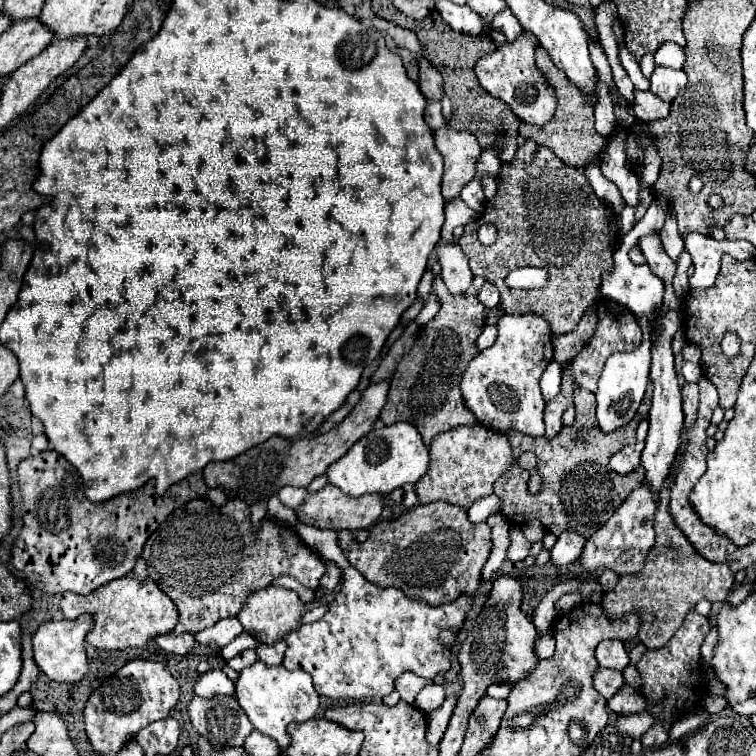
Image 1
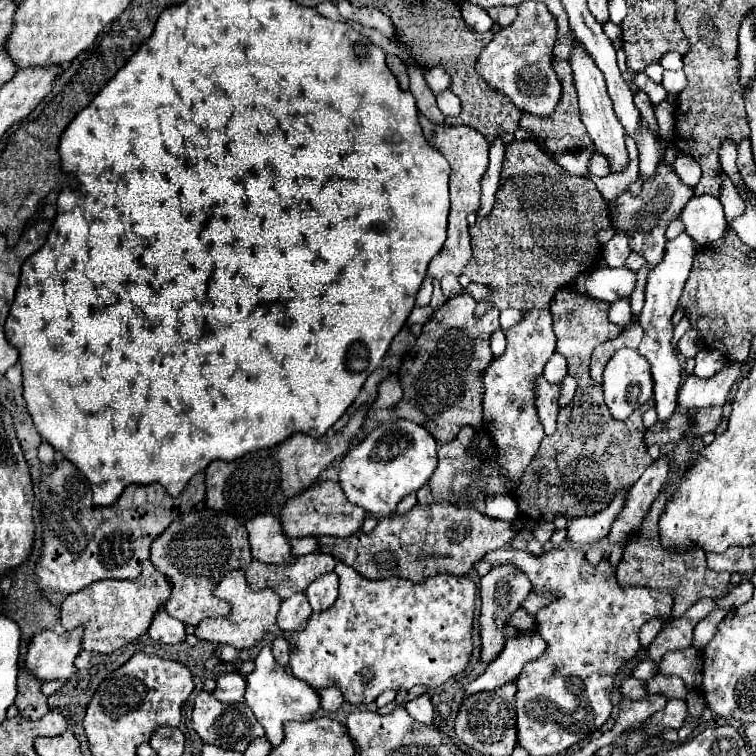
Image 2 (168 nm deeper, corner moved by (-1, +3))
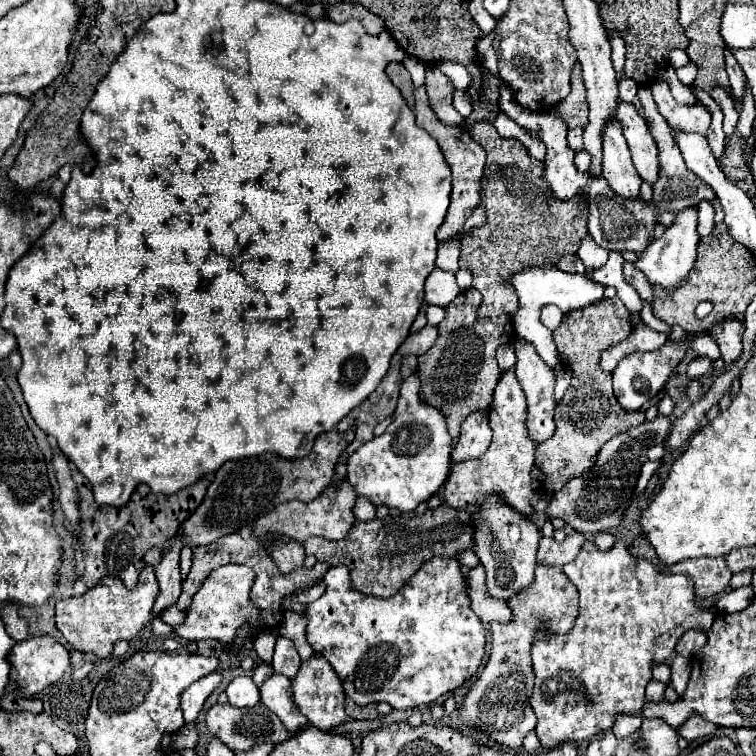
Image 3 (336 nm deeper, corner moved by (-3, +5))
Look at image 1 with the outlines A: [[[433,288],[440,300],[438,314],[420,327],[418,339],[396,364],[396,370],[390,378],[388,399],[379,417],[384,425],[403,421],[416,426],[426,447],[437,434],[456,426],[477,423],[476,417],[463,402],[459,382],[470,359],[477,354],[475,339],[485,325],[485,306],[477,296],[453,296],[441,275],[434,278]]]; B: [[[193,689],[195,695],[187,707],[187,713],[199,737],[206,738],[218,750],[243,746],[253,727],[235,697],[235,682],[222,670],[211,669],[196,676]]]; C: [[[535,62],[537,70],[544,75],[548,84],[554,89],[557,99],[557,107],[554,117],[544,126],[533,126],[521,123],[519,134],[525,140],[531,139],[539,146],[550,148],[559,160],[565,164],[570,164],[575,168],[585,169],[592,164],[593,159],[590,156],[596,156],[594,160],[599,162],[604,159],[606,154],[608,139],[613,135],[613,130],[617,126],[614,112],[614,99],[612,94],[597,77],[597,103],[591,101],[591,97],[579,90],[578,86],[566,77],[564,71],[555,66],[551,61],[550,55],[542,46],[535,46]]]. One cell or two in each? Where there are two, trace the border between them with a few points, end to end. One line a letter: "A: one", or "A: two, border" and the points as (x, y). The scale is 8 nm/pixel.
A: one
B: two, border (195, 695), (206, 698), (217, 694), (234, 695)
C: two, border (596, 104), (593, 108), (594, 128), (607, 140)

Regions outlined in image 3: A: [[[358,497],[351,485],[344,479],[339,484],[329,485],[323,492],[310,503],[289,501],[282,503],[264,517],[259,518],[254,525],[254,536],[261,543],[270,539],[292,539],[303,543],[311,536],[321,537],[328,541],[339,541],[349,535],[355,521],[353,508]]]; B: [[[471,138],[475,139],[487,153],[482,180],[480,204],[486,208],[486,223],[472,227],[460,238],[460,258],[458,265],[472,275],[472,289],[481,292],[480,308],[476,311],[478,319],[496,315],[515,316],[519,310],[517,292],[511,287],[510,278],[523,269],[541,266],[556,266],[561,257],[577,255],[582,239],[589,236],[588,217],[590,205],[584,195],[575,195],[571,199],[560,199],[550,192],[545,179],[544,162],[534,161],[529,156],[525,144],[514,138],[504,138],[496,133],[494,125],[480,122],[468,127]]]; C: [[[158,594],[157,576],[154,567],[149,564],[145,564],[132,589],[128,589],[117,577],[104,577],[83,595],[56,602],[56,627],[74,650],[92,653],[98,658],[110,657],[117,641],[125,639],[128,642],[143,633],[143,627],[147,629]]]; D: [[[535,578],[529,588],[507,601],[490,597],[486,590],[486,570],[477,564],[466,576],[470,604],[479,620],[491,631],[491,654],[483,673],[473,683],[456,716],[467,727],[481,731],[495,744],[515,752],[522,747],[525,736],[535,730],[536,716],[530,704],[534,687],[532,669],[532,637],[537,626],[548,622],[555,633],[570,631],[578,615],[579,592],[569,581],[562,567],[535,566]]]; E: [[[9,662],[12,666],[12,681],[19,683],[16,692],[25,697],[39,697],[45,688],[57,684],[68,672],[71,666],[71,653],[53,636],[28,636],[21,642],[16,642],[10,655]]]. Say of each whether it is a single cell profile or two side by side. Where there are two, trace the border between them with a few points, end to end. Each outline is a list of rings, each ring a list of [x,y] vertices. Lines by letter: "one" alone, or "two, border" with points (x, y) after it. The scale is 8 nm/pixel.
A: one
B: one
C: one
D: two, border (507, 601), (506, 603), (513, 615), (512, 619), (505, 624), (492, 623), (487, 627)
E: one

